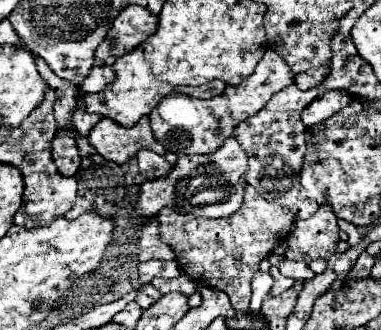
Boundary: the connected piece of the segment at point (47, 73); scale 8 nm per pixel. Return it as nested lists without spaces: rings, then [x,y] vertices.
[[[35,57],[35,59],[37,59],[37,69],[39,69],[43,81],[47,81],[47,85],[57,95],[57,101],[53,105],[53,113],[55,113],[55,121],[59,123],[59,127],[65,129],[71,123],[71,115],[75,109],[75,95],[79,89],[75,85],[71,85],[71,81],[57,77],[41,57]]]

